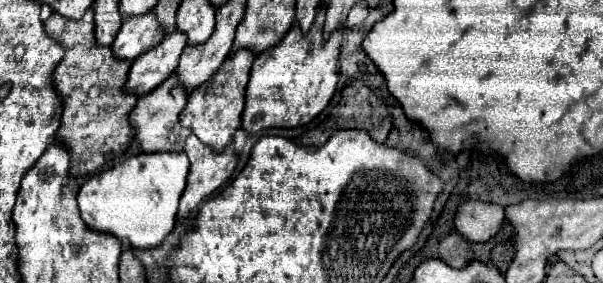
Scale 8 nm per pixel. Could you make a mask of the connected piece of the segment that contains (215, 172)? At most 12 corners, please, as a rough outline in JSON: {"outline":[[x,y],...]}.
{"outline":[[190,134],[178,218],[226,184],[238,164],[234,142],[212,152]]}

